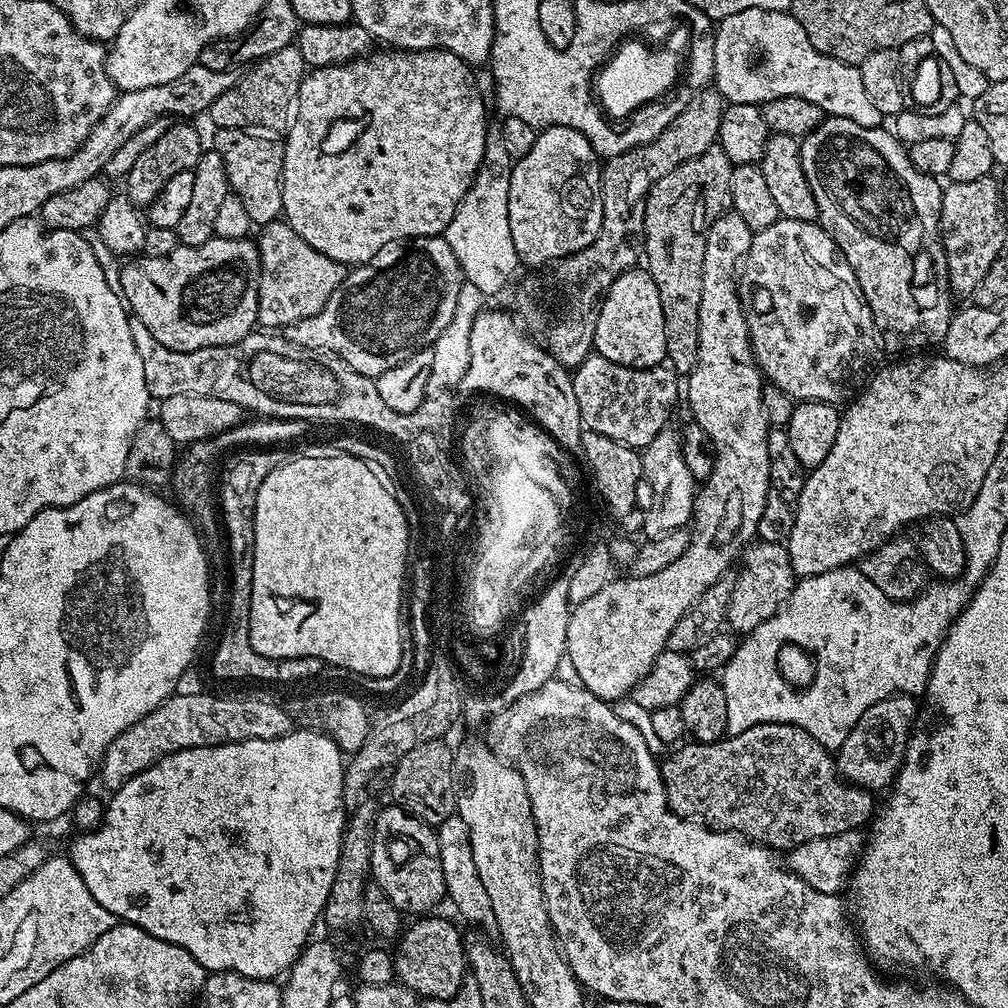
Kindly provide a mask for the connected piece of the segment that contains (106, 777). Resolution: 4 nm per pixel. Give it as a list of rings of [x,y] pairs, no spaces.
[[[207,691],[193,695],[171,695],[146,718],[138,718],[130,730],[122,730],[100,760],[98,780],[115,790],[126,786],[134,774],[142,774],[154,762],[174,754],[178,750],[209,748],[215,744],[233,744],[243,740],[273,740],[282,738],[293,731],[294,721],[283,703],[259,700],[252,696],[249,700],[231,700],[228,696],[209,696]]]

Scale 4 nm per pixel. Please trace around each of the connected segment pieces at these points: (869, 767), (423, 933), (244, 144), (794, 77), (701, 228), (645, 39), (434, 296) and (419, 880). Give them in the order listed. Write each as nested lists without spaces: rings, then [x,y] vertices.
[[[897,694],[870,706],[870,710],[866,710],[866,714],[858,718],[850,734],[846,734],[846,742],[842,742],[842,746],[835,749],[834,759],[840,777],[860,788],[887,789],[896,779],[904,761],[908,737],[912,735],[914,721],[917,719],[916,702],[916,696]]]
[[[437,914],[416,918],[401,931],[394,949],[395,979],[417,997],[429,1000],[449,1000],[460,993],[466,979],[464,937],[448,920]]]
[[[216,128],[211,147],[222,158],[222,166],[226,166],[226,178],[229,189],[246,205],[246,212],[250,214],[253,225],[263,226],[271,220],[277,219],[283,213],[282,194],[280,193],[280,179],[284,177],[284,144],[279,139],[268,134],[257,134],[247,128]]]
[[[738,10],[738,14],[730,14],[725,20],[715,25],[714,66],[712,80],[714,87],[728,104],[762,105],[774,98],[806,98],[806,102],[814,102],[827,115],[850,118],[850,122],[858,122],[858,126],[879,128],[882,117],[878,106],[870,102],[866,94],[866,86],[862,86],[862,74],[855,64],[847,64],[836,60],[833,56],[822,54],[806,38],[806,30],[788,12],[774,10]]]
[[[718,146],[707,148],[698,158],[690,158],[690,162],[682,162],[682,166],[678,166],[674,170],[670,170],[670,174],[666,174],[662,178],[658,178],[658,182],[645,198],[642,205],[644,209],[644,242],[642,245],[642,256],[646,263],[646,271],[654,278],[654,286],[658,286],[658,298],[662,298],[662,318],[664,319],[664,329],[666,330],[666,360],[669,365],[677,373],[687,374],[696,369],[698,358],[698,306],[702,306],[702,258],[706,254],[706,234],[708,227],[717,220],[721,212],[725,211],[726,205],[729,203],[728,195],[730,194],[730,174],[734,165],[726,158],[726,154]]]
[[[688,12],[660,20],[656,28],[634,28],[630,30],[630,38],[608,46],[606,66],[598,69],[596,112],[604,116],[604,126],[612,134],[616,132],[616,120],[632,118],[638,112],[646,116],[662,92],[694,89],[690,86],[690,74],[696,32],[692,18],[688,20]]]
[[[443,235],[411,236],[405,240],[386,242],[386,246],[382,246],[372,260],[355,265],[349,271],[338,290],[330,294],[330,302],[326,302],[318,314],[291,324],[283,329],[282,334],[298,346],[337,356],[358,370],[358,374],[375,378],[386,370],[394,370],[398,362],[406,362],[410,354],[422,348],[432,348],[454,316],[458,292],[464,281],[458,258],[454,258],[454,250],[450,250],[450,242],[446,242]]]
[[[399,806],[392,808],[381,807],[376,814],[372,830],[372,862],[370,876],[378,886],[385,891],[386,897],[402,913],[416,912],[412,914],[428,914],[441,899],[445,899],[444,879],[442,878],[442,858],[438,854],[438,838],[433,825],[404,811]]]

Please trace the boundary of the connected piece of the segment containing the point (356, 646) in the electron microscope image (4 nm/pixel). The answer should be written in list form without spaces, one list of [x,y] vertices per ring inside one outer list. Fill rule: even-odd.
[[[301,454],[297,460],[285,459],[258,486],[258,498],[254,506],[254,570],[253,589],[249,610],[250,645],[260,655],[276,661],[296,658],[320,658],[325,665],[349,668],[357,677],[397,675],[400,659],[404,656],[404,640],[400,637],[400,599],[406,596],[406,569],[409,567],[408,522],[392,488],[383,480],[375,467],[358,457],[333,454],[314,458]]]

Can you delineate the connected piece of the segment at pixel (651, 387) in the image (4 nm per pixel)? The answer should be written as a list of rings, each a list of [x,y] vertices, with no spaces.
[[[590,354],[572,372],[572,385],[574,386],[574,398],[578,398],[578,410],[580,420],[585,429],[598,434],[606,434],[606,438],[614,438],[620,444],[628,448],[643,450],[661,431],[665,429],[668,415],[676,404],[676,399],[681,399],[682,384],[678,381],[677,373],[668,366],[654,368],[627,368],[621,364],[610,362],[601,356]]]

